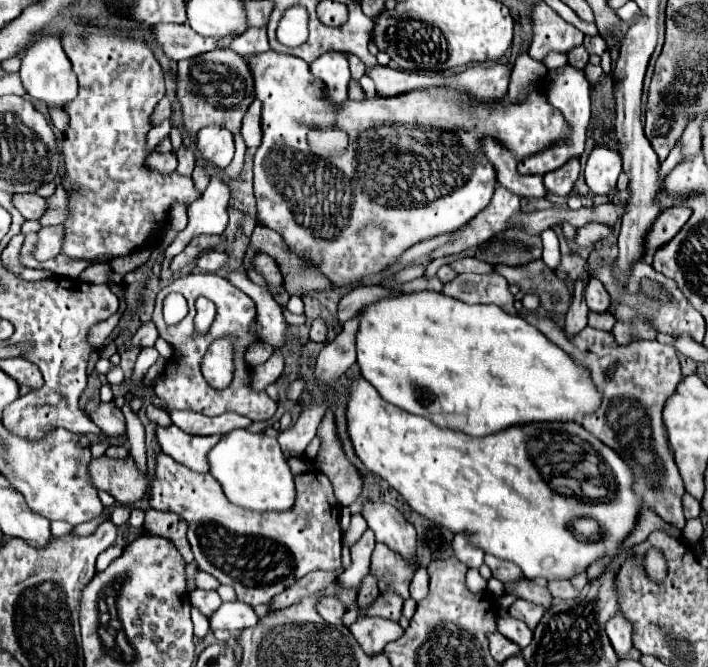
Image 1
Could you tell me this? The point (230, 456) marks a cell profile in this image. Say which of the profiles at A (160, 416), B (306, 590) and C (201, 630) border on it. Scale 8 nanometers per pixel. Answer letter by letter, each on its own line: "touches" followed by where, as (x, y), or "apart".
A: apart
B: apart
C: apart

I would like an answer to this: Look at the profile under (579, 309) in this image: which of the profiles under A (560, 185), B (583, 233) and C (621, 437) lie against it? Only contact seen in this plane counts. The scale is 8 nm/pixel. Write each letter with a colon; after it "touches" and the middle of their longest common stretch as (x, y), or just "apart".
A: apart
B: apart
C: touches (574, 335)

